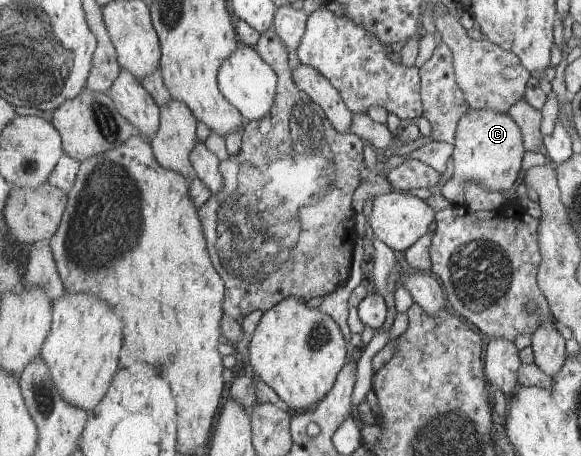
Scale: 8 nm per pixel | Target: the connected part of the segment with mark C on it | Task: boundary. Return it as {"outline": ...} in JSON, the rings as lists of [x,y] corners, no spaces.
{"outline":[[[471,108],[459,121],[456,132],[455,150],[452,156],[454,162],[455,182],[466,184],[476,182],[486,189],[511,194],[520,180],[519,164],[523,158],[523,143],[518,123],[508,113],[493,109]]]}

